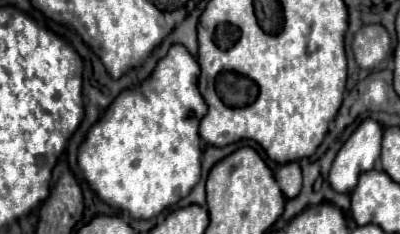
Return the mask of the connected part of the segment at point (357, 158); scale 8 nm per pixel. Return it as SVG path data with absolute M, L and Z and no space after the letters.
M365 119L345 141L329 171L329 185L337 193L351 193L359 173L375 167L381 153L381 135L383 127L373 119Z

